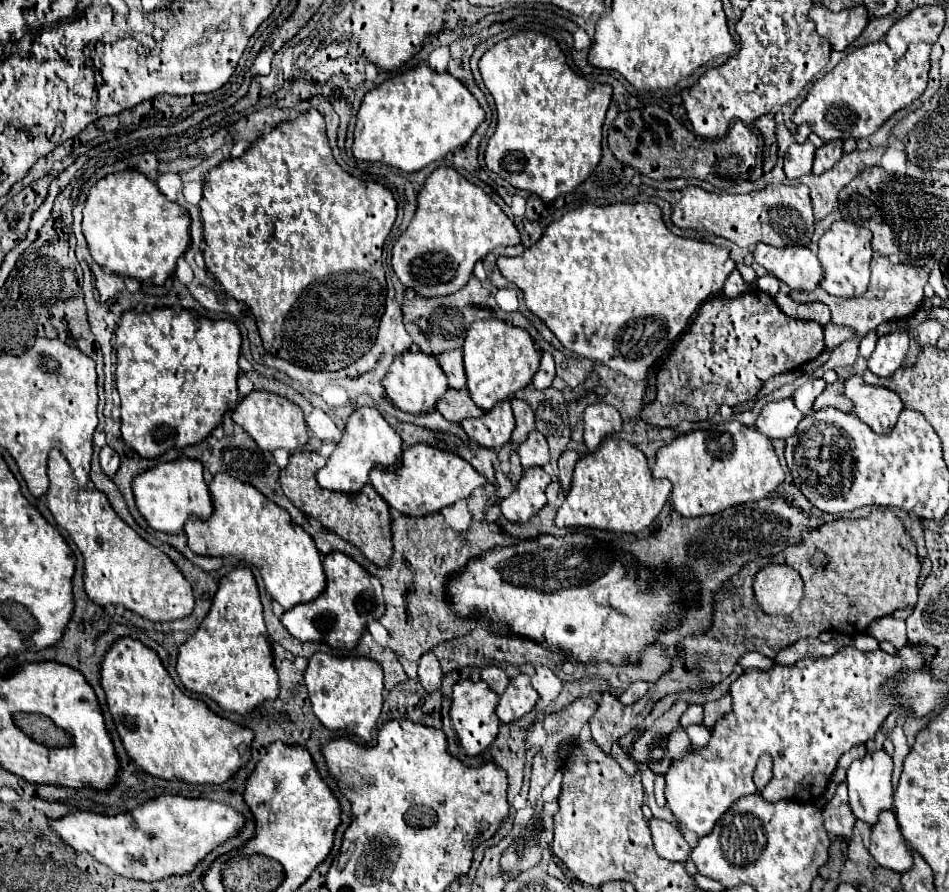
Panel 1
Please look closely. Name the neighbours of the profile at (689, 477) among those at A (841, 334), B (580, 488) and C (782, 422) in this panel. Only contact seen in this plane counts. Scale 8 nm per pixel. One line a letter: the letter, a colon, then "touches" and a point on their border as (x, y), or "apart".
A: apart
B: touches (660, 479)
C: touches (762, 433)

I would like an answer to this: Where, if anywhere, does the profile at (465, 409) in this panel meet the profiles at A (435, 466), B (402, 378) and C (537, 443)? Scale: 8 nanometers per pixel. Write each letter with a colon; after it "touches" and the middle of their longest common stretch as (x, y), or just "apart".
A: apart
B: touches (440, 396)
C: apart

